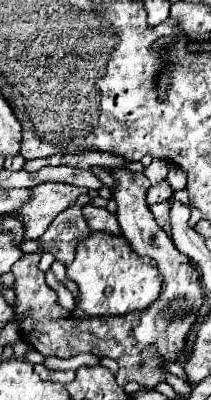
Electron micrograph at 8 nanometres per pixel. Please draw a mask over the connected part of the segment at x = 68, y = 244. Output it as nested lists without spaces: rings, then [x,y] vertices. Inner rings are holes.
[[[85,194],[81,200],[77,200],[75,206],[61,212],[49,226],[49,230],[37,238],[37,240],[25,240],[21,248],[25,252],[51,252],[57,260],[61,260],[65,266],[73,262],[77,244],[91,234],[83,214],[81,206],[89,202],[89,196]]]

